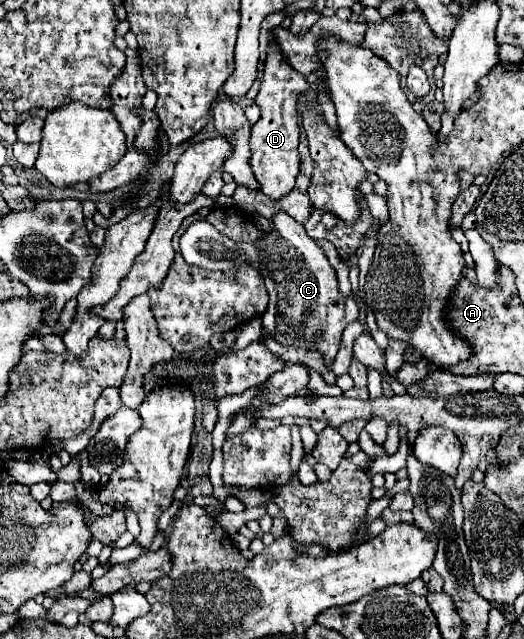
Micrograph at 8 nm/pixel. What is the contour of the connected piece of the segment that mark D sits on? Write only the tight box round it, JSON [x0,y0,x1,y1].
[249,43,309,199]

